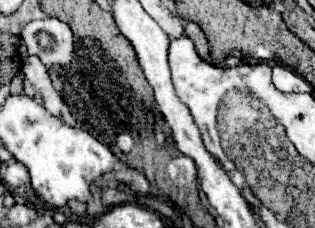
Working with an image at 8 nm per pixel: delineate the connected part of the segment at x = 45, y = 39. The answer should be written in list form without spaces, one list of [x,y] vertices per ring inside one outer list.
[[[57,18],[29,22],[21,32],[21,38],[25,42],[27,54],[37,56],[47,68],[71,64],[73,32],[65,22]]]

